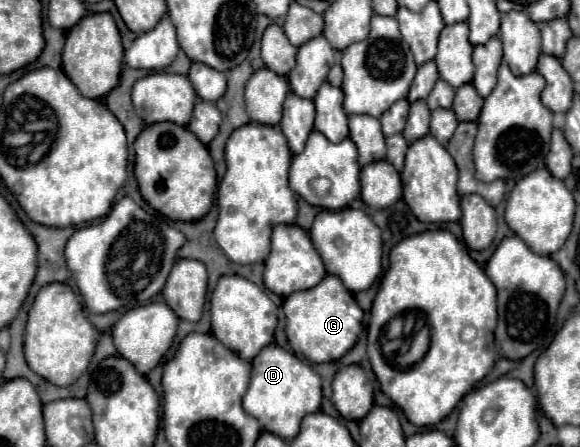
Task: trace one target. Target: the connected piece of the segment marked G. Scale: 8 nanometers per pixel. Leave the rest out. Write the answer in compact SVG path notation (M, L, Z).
M327 275L319 285L291 293L283 301L283 311L287 315L287 339L291 349L301 353L311 363L325 363L341 359L357 341L361 333L363 311L357 305L353 293L345 289L341 279L335 275Z

